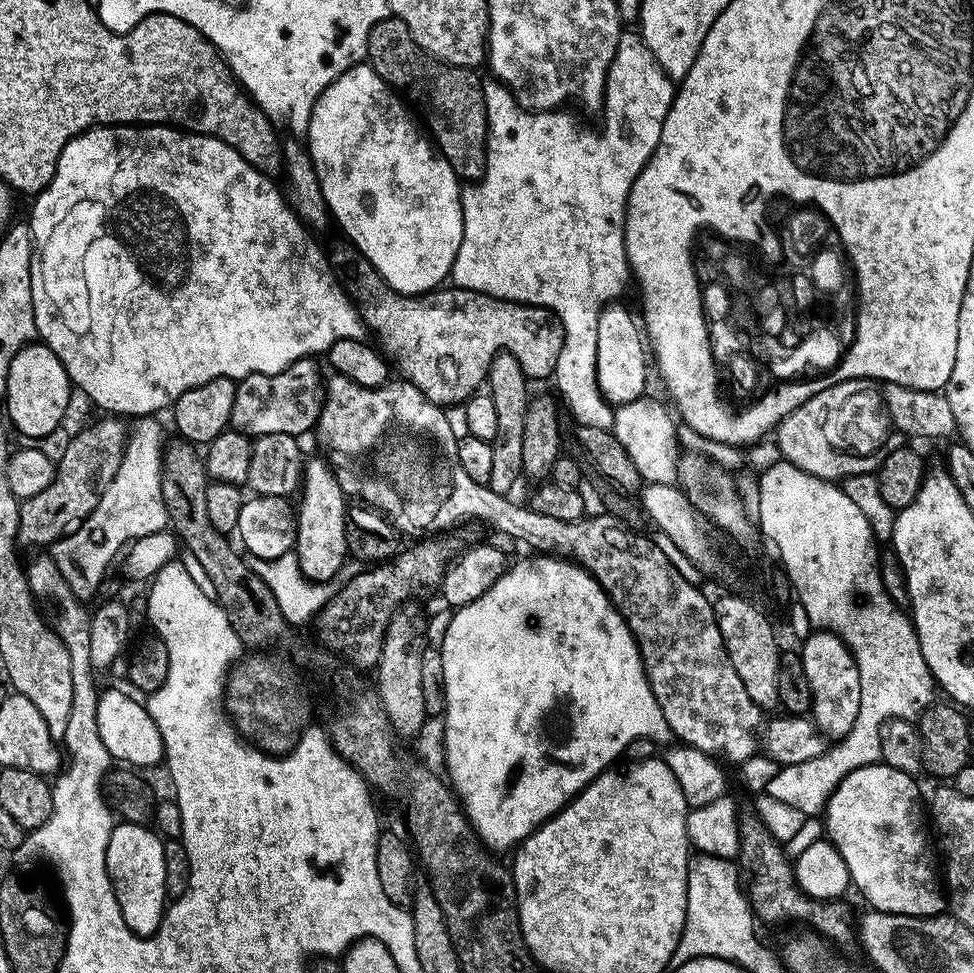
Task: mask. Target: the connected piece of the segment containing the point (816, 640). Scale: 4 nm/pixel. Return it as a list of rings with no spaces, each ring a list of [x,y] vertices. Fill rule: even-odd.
[[[816,630],[810,636],[804,638],[799,645],[800,661],[804,663],[806,678],[810,678],[810,690],[812,691],[811,719],[818,725],[821,732],[828,738],[843,738],[854,726],[858,718],[858,706],[862,698],[862,686],[858,678],[858,666],[852,656],[852,651],[842,642],[840,636],[835,636],[827,630]]]

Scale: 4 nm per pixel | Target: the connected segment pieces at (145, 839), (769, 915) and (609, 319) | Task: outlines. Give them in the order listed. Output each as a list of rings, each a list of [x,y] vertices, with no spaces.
[[[120,822],[113,827],[103,867],[112,879],[116,901],[126,926],[136,936],[153,936],[158,930],[169,899],[166,890],[166,858],[164,840],[151,832],[148,824]]]
[[[756,816],[739,817],[740,822],[740,854],[738,857],[738,868],[742,873],[742,884],[746,889],[746,895],[749,904],[752,905],[752,911],[757,921],[765,920],[768,924],[788,924],[791,920],[801,920],[801,925],[807,926],[815,935],[831,942],[833,945],[841,946],[848,939],[854,936],[854,916],[852,912],[844,905],[843,899],[834,900],[816,900],[808,896],[796,884],[795,874],[793,872],[793,861],[782,851],[781,841],[778,842],[772,837],[772,832]]]
[[[623,303],[606,304],[598,318],[598,354],[596,355],[596,373],[598,386],[604,399],[613,406],[628,403],[645,395],[644,383],[648,380],[650,364],[644,361],[646,340],[641,325],[623,308]]]

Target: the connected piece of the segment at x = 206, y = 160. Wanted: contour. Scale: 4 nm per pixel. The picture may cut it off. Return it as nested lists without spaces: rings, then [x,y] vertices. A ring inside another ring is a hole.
[[[122,124],[119,126],[97,126],[90,128],[86,132],[74,137],[68,145],[60,151],[60,157],[56,163],[56,173],[54,178],[44,189],[35,197],[36,200],[32,204],[32,217],[30,223],[32,225],[32,243],[34,245],[35,260],[32,269],[32,295],[36,302],[36,330],[41,341],[47,343],[50,350],[54,350],[54,354],[62,362],[62,366],[66,370],[69,380],[77,389],[80,388],[101,408],[101,413],[115,414],[120,418],[139,418],[141,416],[151,416],[160,414],[160,411],[171,409],[176,403],[176,399],[182,394],[186,394],[186,390],[190,390],[194,386],[202,386],[202,382],[210,382],[210,378],[230,378],[237,382],[245,380],[250,374],[278,374],[285,372],[295,360],[301,358],[312,358],[320,352],[327,353],[330,345],[335,340],[364,340],[366,334],[366,325],[360,319],[359,312],[356,311],[356,305],[352,299],[344,292],[344,287],[337,280],[336,275],[332,272],[332,263],[328,261],[325,249],[320,249],[318,245],[312,241],[313,233],[300,223],[300,219],[296,217],[295,212],[288,206],[285,193],[278,187],[277,181],[271,176],[263,176],[254,166],[250,166],[250,162],[246,162],[246,158],[242,158],[242,154],[238,154],[238,150],[234,150],[226,142],[222,142],[217,136],[202,136],[198,132],[191,130],[181,130],[175,126],[165,126],[162,124],[149,124],[147,126],[133,126],[131,124]]]

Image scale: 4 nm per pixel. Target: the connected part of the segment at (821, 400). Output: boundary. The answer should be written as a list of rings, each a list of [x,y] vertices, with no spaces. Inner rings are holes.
[[[822,390],[818,394],[814,394],[814,398],[810,398],[810,402],[806,402],[802,406],[798,406],[798,410],[794,410],[794,414],[790,414],[780,423],[780,427],[774,433],[776,444],[780,447],[779,455],[785,460],[789,460],[794,466],[798,466],[802,470],[806,470],[806,474],[814,474],[823,480],[831,480],[833,482],[842,482],[848,476],[854,474],[862,474],[863,472],[875,473],[876,469],[873,464],[864,464],[864,460],[844,460],[844,456],[850,456],[852,452],[840,448],[840,450],[832,450],[830,452],[830,432],[824,428],[826,422],[830,424],[830,418],[836,416],[836,408],[840,408],[840,402],[846,396],[834,396],[834,390]]]

